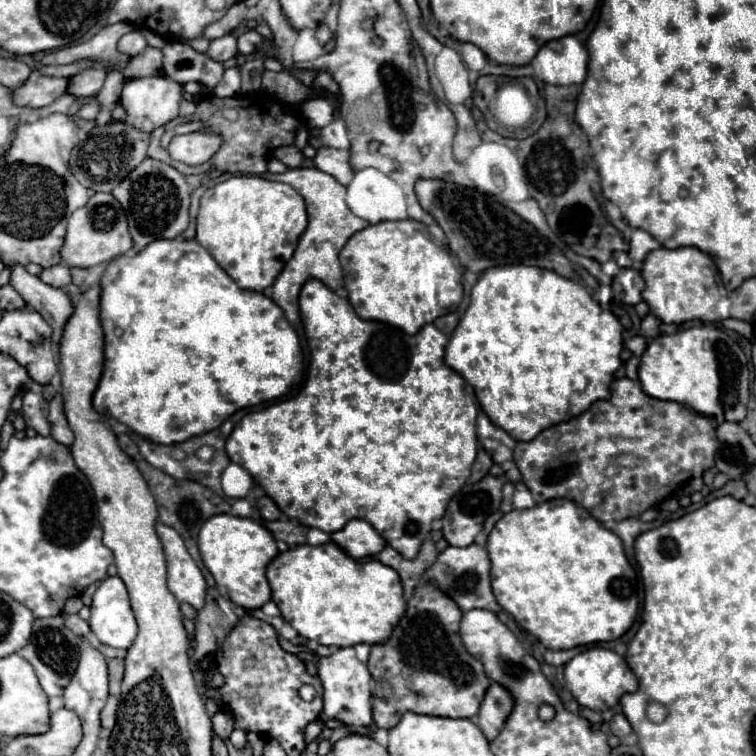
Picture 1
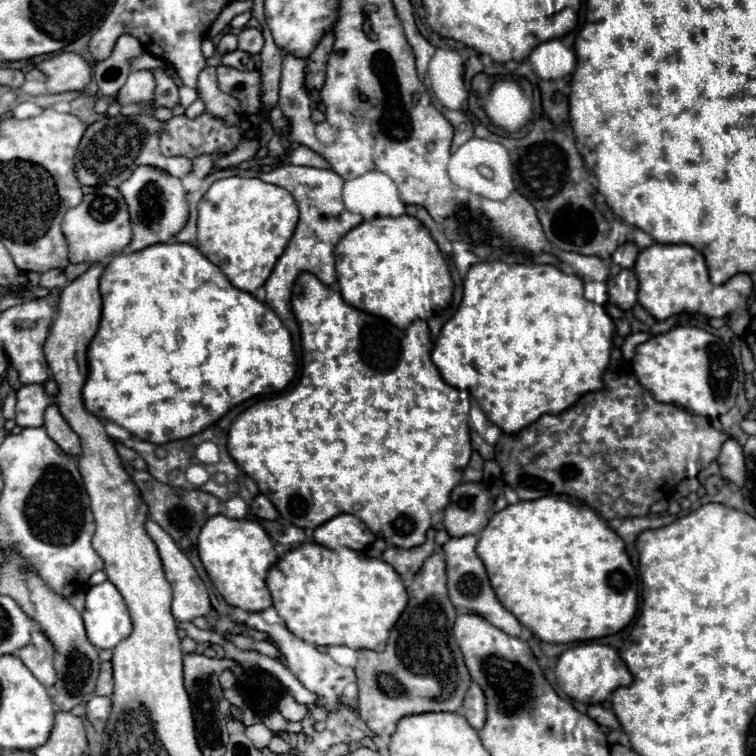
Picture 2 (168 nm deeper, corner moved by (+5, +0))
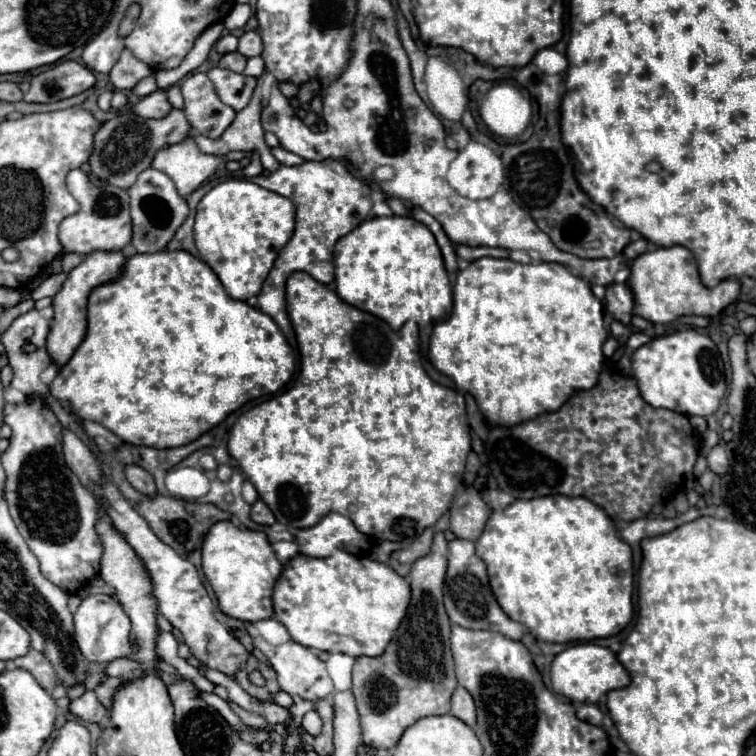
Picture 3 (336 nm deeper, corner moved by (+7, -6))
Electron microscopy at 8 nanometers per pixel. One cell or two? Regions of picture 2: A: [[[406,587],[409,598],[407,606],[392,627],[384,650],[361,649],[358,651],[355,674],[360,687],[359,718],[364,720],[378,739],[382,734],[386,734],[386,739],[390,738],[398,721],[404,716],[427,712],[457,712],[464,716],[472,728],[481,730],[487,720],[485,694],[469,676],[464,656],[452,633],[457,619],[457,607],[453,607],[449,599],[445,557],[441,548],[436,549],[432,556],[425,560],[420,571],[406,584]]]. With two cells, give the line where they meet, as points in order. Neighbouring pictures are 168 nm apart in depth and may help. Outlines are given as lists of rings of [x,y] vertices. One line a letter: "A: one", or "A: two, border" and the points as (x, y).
A: two, border (472, 682), (465, 692), (459, 712)

